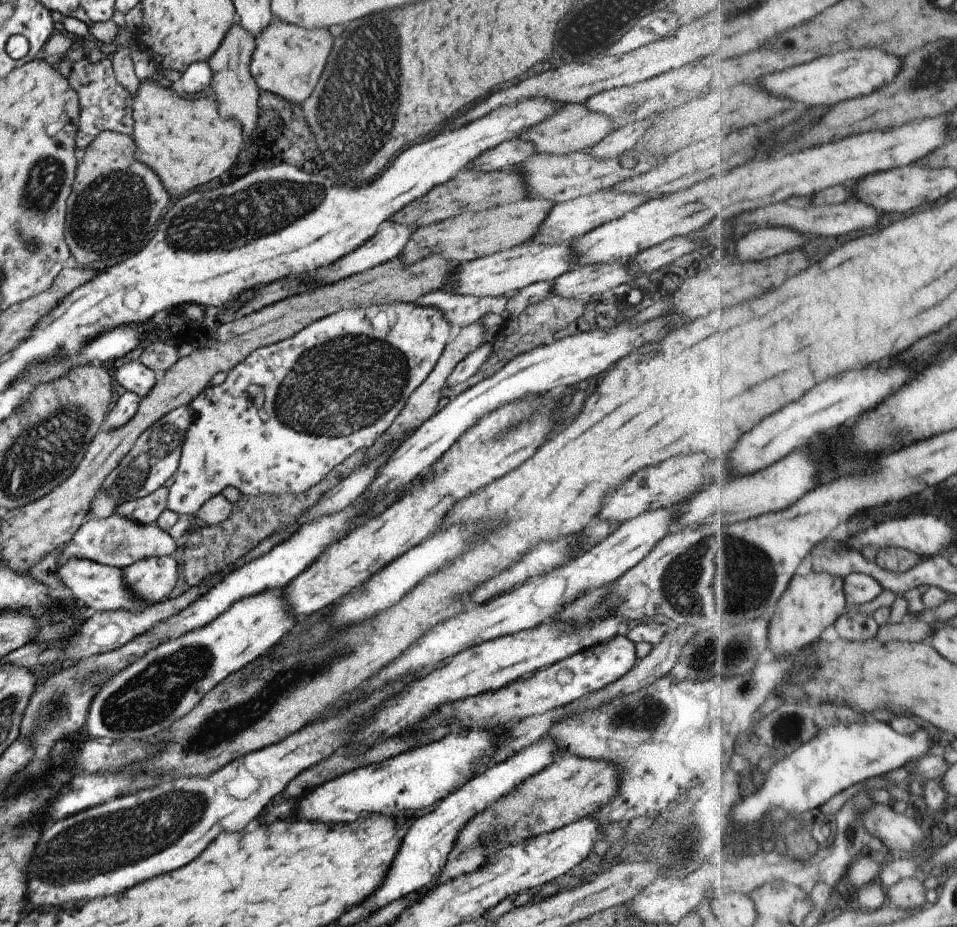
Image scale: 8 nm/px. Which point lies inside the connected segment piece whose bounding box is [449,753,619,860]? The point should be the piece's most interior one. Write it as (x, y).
(570, 788)

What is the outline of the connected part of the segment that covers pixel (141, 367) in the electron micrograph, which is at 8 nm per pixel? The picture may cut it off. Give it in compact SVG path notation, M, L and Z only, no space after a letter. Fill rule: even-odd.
M139 360L125 363L115 372L118 382L126 390L135 392L141 398L151 391L158 379L158 375Z

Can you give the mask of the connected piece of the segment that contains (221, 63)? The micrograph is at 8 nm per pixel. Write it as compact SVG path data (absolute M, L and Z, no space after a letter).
M234 22L226 33L220 48L209 58L213 70L211 86L214 97L219 104L219 115L225 119L236 119L241 124L247 140L250 138L258 122L258 96L260 88L256 84L250 70L250 61L255 49L255 36L238 22Z

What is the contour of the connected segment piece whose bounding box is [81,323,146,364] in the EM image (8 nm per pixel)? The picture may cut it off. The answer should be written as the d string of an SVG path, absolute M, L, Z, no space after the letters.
M146 324L116 327L89 341L81 350L82 356L86 356L84 364L90 363L96 358L100 362L112 362L134 350L140 343L141 336L137 327L142 325Z

